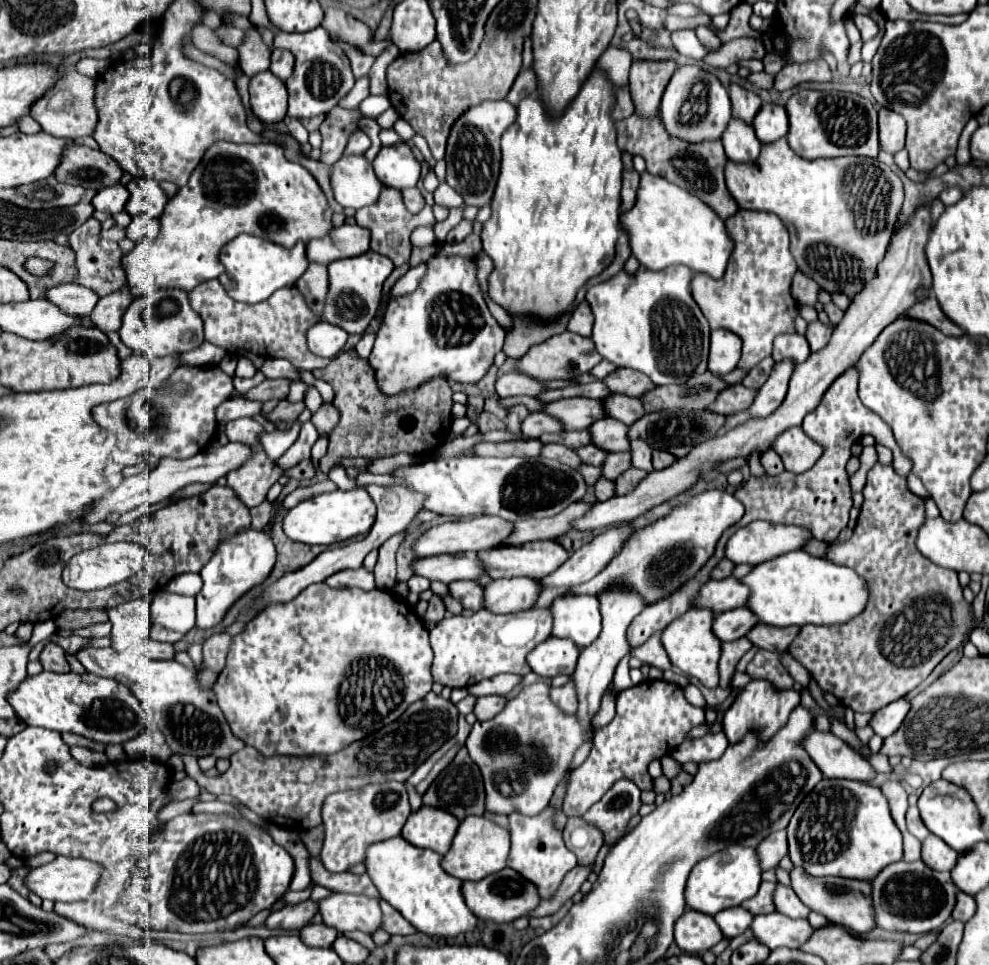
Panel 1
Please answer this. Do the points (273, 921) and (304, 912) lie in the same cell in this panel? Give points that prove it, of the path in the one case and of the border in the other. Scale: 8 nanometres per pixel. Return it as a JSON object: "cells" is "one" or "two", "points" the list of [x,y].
{"cells":"one","points":[[286,913]]}

